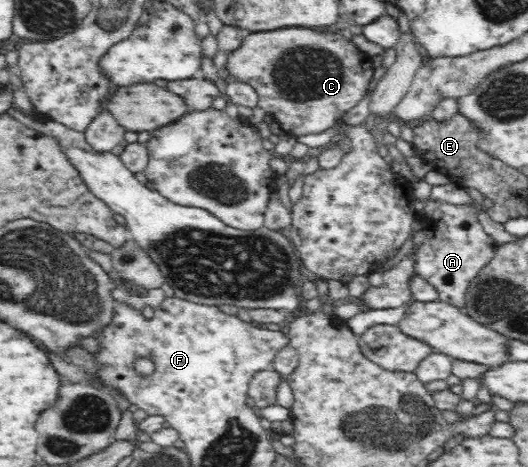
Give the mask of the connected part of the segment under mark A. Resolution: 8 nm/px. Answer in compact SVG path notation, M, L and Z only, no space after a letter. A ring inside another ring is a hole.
M441 202L432 213L431 225L425 229L425 240L414 255L414 273L437 290L439 300L461 310L467 307L468 287L472 279L491 261L499 245L481 226L477 217L481 209L483 207L475 202L467 205ZM471 219L475 219L475 227L467 225Z

